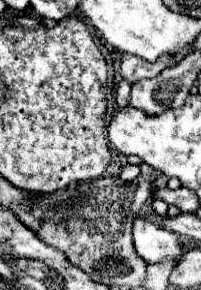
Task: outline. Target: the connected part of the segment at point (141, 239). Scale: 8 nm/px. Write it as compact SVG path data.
M136 217L134 219L134 247L136 253L146 261L146 263L158 263L160 259L174 255L180 257L182 255L182 241L172 233L166 231L146 219Z

